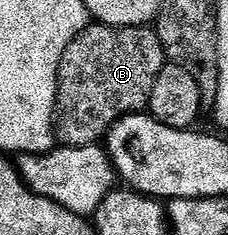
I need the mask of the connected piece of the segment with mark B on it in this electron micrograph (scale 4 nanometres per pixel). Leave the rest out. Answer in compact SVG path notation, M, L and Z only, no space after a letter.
M91 23L72 41L58 71L58 93L54 103L54 135L59 145L68 148L87 148L105 141L110 128L125 116L142 114L149 109L152 86L160 70L168 63L164 46L155 29L150 26L140 28L113 28L107 24Z

